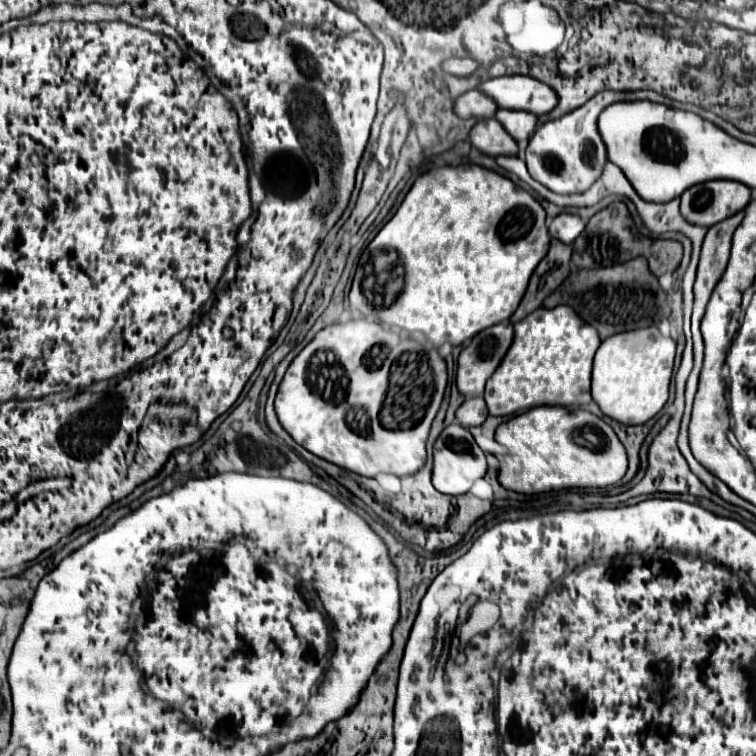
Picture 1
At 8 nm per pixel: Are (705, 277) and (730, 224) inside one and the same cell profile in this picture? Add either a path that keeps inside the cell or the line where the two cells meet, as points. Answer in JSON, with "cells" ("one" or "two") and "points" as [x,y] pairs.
{"cells":"one","points":[[711,271]]}

